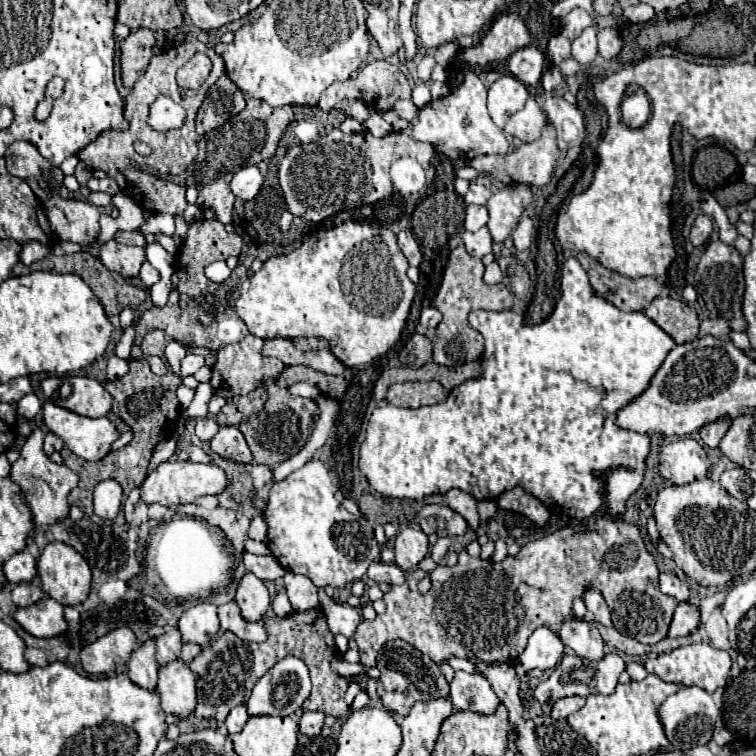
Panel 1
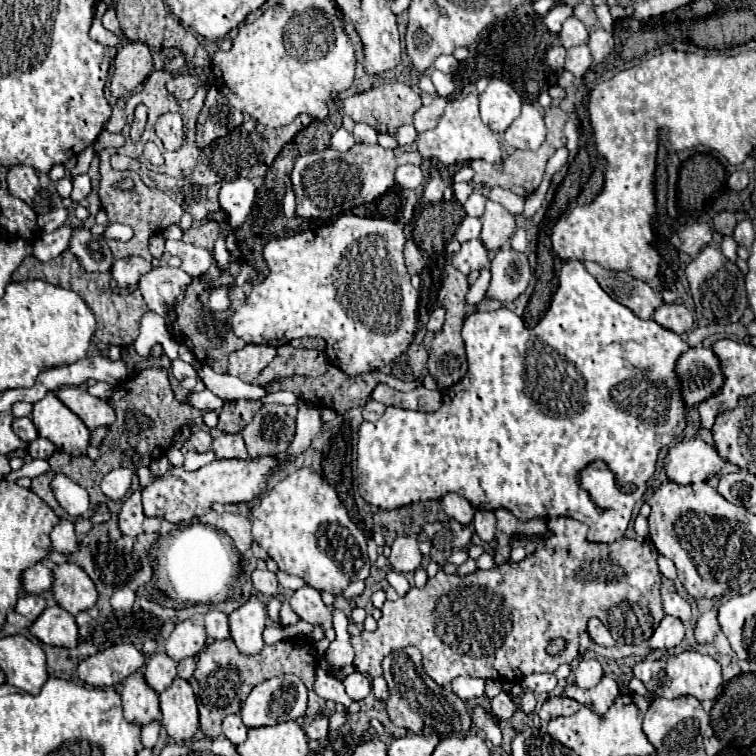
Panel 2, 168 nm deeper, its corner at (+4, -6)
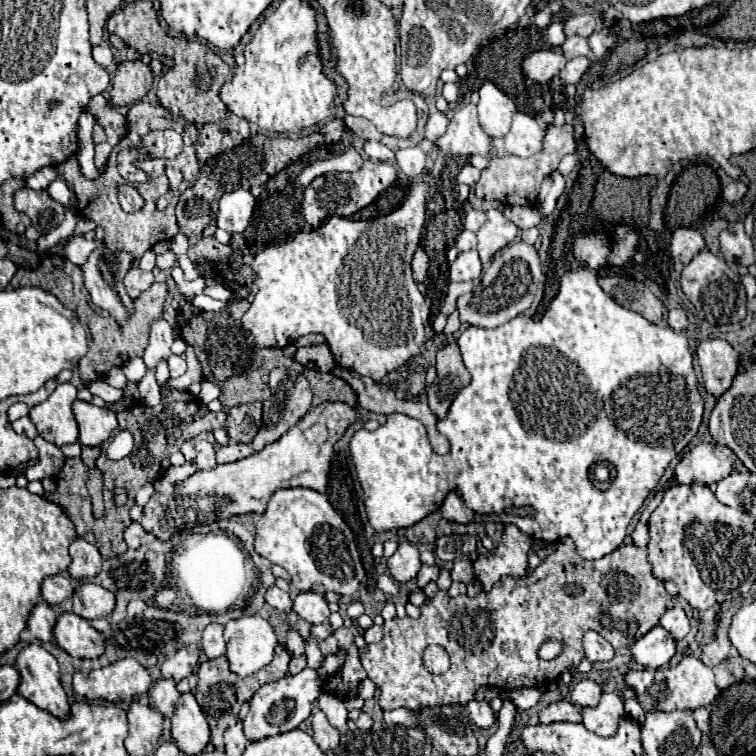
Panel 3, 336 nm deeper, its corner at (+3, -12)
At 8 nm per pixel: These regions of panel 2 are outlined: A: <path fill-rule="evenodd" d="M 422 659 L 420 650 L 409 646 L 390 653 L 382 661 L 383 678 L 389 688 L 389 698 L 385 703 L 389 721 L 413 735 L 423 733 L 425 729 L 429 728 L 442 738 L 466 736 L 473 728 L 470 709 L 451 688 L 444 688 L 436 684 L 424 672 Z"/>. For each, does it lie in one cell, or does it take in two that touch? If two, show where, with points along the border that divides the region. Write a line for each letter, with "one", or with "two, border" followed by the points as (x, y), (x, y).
A: one

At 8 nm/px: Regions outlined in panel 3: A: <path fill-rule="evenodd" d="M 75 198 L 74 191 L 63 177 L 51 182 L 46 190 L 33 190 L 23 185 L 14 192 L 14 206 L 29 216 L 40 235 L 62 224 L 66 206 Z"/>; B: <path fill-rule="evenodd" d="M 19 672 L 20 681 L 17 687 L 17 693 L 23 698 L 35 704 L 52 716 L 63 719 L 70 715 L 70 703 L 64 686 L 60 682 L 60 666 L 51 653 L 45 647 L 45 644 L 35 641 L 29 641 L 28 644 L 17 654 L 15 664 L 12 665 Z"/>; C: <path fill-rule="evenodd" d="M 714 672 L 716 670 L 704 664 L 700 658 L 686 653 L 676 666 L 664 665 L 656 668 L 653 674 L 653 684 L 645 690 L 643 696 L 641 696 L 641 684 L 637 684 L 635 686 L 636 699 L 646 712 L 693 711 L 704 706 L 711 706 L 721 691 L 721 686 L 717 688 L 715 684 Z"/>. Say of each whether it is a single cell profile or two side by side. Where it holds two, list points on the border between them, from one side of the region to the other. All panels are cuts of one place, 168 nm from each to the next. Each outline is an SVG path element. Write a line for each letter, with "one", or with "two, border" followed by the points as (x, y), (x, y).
A: two, border (47, 189), (46, 191), (65, 207)
B: one
C: one

